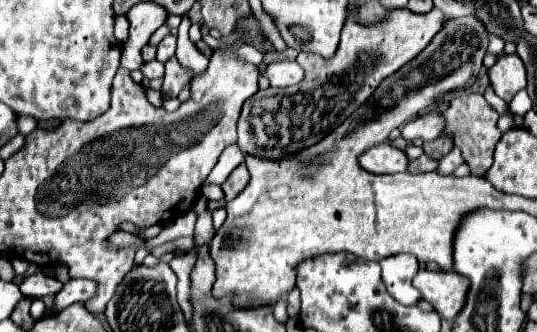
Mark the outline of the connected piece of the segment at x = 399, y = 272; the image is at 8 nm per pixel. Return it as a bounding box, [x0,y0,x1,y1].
[381,255,421,305]

